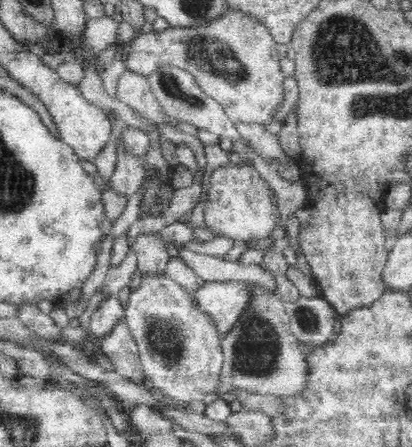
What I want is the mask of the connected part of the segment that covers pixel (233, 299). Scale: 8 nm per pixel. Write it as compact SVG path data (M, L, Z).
M236 281L208 282L193 296L196 309L204 313L221 339L230 332L240 310L247 304L246 284Z

